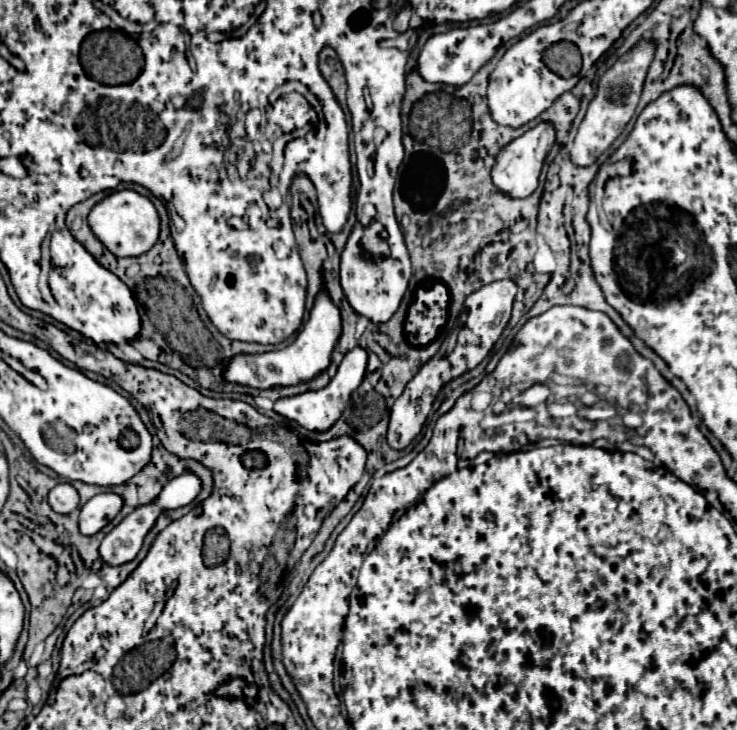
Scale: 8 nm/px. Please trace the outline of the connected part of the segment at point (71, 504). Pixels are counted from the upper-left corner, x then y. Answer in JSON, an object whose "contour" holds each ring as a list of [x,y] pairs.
{"contour":[[[56,484],[50,494],[48,494],[48,502],[50,502],[50,508],[58,514],[70,514],[78,508],[78,492],[72,484]]]}

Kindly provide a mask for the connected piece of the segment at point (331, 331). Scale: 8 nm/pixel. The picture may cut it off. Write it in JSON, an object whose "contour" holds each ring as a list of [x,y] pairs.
{"contour":[[[320,294],[316,298],[316,304],[310,312],[308,322],[304,324],[304,328],[300,330],[298,338],[284,350],[274,350],[274,352],[266,352],[266,354],[240,354],[236,358],[230,360],[224,378],[228,382],[240,382],[252,388],[272,388],[272,386],[290,386],[290,384],[300,384],[300,382],[308,382],[310,378],[314,378],[314,374],[326,370],[326,366],[330,364],[330,352],[336,344],[340,336],[340,314],[338,308],[330,302],[328,294]]]}

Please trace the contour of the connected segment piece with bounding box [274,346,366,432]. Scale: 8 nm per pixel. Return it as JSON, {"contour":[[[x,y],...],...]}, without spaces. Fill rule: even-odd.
{"contour":[[[356,346],[354,350],[350,350],[344,356],[342,364],[338,366],[336,376],[330,380],[328,386],[324,386],[322,390],[316,390],[316,392],[314,390],[308,390],[308,392],[296,394],[296,396],[280,398],[280,400],[274,402],[274,412],[282,414],[288,420],[296,420],[306,430],[324,432],[324,430],[328,430],[340,418],[342,410],[346,408],[346,404],[350,400],[350,394],[360,386],[360,382],[364,378],[364,372],[366,372],[366,350],[362,350],[360,346]]]}

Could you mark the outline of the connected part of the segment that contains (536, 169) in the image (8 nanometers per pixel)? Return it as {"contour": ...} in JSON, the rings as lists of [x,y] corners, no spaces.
{"contour":[[[540,122],[538,126],[528,130],[524,136],[510,142],[506,148],[502,148],[492,168],[494,186],[510,198],[528,198],[538,188],[540,170],[544,166],[544,158],[550,152],[552,144],[554,144],[554,128],[548,122]]]}

